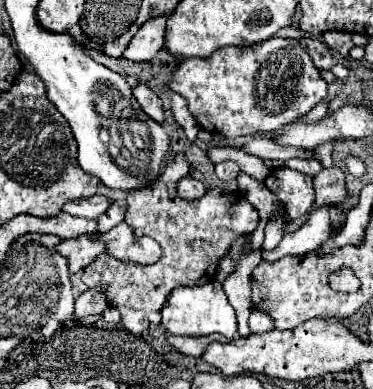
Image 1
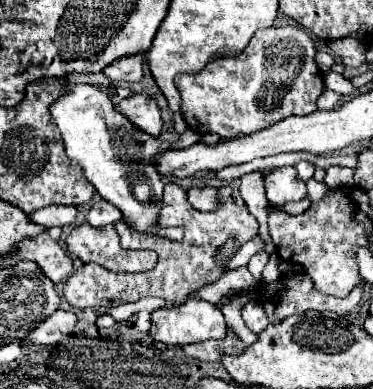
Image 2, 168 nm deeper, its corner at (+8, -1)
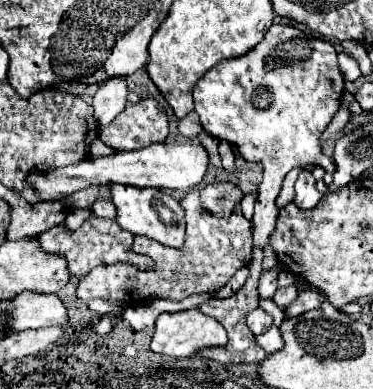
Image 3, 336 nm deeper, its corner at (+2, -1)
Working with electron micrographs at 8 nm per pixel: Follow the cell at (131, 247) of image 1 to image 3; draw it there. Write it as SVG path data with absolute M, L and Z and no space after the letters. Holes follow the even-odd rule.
M90 217L84 221L84 225L76 231L66 229L64 223L48 229L46 233L42 233L40 239L40 247L46 253L58 253L68 261L68 273L70 277L82 279L84 275L88 275L88 271L96 265L112 265L112 263L132 263L138 265L140 269L148 269L152 267L152 261L146 255L136 255L132 253L132 233L122 231L122 227L118 227L118 223L114 219L98 219L98 217Z

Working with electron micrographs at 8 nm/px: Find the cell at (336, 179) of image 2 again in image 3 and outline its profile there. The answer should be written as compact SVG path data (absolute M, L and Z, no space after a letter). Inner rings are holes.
M272 25L266 37L244 57L226 59L212 67L194 87L194 105L200 117L204 131L216 139L224 139L230 145L238 147L238 155L244 161L262 163L264 165L264 181L260 183L260 191L254 205L254 245L264 249L268 245L270 233L274 231L274 223L278 219L276 197L280 195L282 181L292 167L318 165L326 173L334 173L334 163L330 157L322 153L320 135L332 121L334 113L342 103L344 93L344 77L338 69L338 57L332 43L308 35L290 25Z

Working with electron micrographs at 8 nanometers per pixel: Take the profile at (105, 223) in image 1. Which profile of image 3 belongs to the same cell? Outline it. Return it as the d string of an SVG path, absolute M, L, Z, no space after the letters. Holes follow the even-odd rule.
M98 199L94 205L92 205L92 213L96 217L102 217L102 219L114 219L116 217L116 211L114 211L114 203L110 199Z

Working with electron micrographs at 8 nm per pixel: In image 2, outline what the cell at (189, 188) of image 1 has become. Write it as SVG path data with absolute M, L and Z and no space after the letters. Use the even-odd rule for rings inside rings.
M190 187L188 189L188 201L192 207L200 211L214 211L216 209L216 187Z

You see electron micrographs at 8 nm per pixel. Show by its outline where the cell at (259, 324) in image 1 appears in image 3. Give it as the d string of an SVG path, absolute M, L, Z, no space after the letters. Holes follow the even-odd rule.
M254 309L254 311L250 311L248 313L248 327L250 327L250 331L254 333L254 335L260 335L260 333L264 333L264 331L268 331L270 329L270 325L272 325L272 317L264 311L264 309Z

